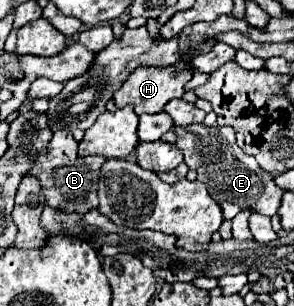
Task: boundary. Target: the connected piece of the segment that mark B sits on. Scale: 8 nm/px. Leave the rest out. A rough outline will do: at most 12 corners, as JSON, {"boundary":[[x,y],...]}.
{"boundary":[[69,130],[53,134],[29,174],[45,204],[85,214],[99,208],[99,168],[81,158]]}

